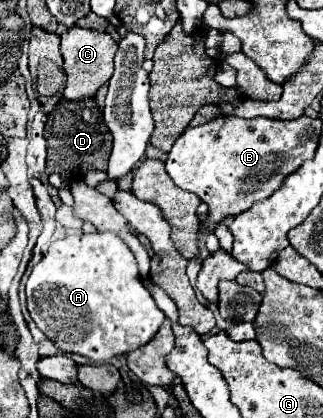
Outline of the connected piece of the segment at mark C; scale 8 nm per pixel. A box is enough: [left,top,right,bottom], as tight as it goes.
[60,27,116,101]

